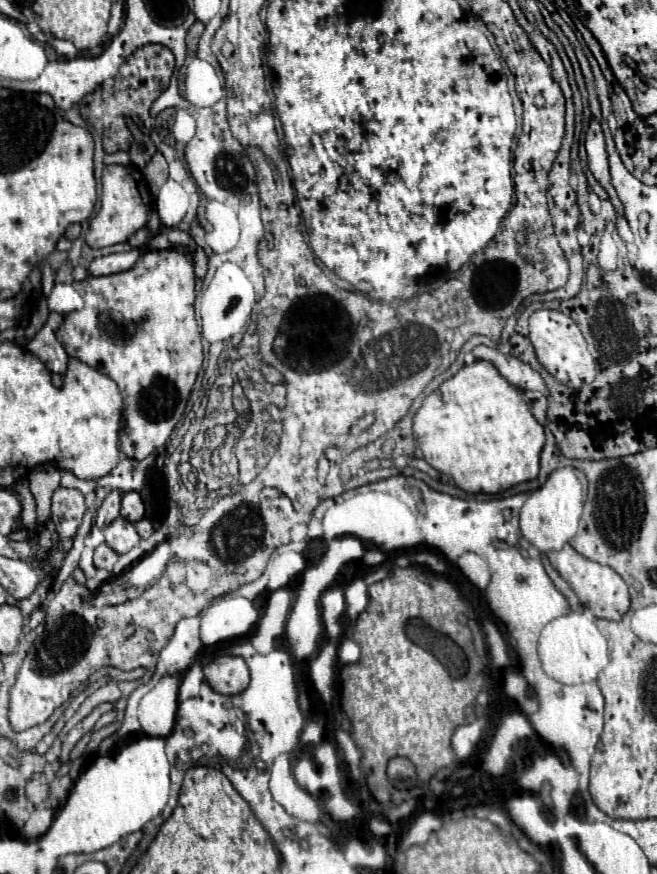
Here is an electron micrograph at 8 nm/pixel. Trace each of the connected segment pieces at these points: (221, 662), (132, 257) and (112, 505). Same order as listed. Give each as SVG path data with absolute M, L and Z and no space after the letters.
M218 656L204 666L206 682L218 694L240 694L248 688L250 672L240 656Z
M130 250L130 252L122 252L122 254L108 254L108 256L100 256L94 258L88 266L90 274L96 276L108 276L108 274L118 274L118 272L126 272L130 268L134 268L134 264L140 258L140 250Z
M112 490L112 494L108 494L102 502L102 506L98 508L96 514L96 526L106 526L108 522L116 520L120 516L120 500L122 500L122 492L120 490Z

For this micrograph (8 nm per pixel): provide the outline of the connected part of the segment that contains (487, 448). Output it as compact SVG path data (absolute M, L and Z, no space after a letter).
M476 360L472 366L464 366L458 374L444 380L416 412L412 430L424 460L438 472L450 474L456 486L470 494L496 494L514 484L534 480L538 476L540 454L546 444L544 428L532 416L530 402L524 398L524 392L512 386L494 364L484 360Z

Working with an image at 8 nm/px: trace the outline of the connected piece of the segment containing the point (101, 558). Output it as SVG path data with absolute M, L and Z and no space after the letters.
M102 544L94 550L94 566L96 568L104 568L104 570L112 572L112 566L116 564L116 560L118 560L118 554L106 544Z

